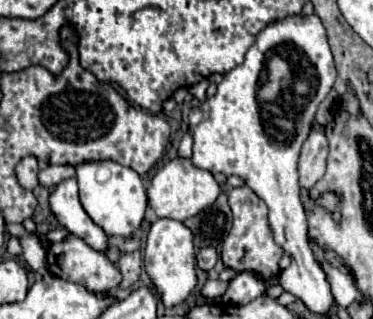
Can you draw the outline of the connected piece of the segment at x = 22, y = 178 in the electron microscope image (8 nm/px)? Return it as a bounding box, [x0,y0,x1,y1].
[16,156,38,190]

